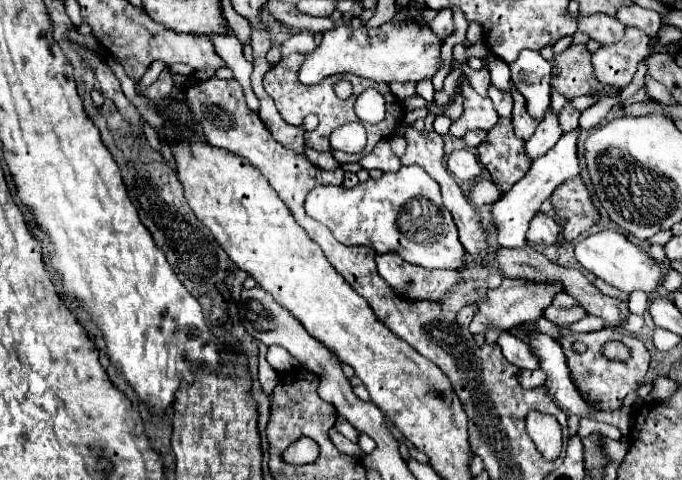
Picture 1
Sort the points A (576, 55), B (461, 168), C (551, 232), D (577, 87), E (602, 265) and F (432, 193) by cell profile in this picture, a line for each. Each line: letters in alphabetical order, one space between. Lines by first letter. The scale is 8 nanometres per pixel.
A D
B
C
E
F

